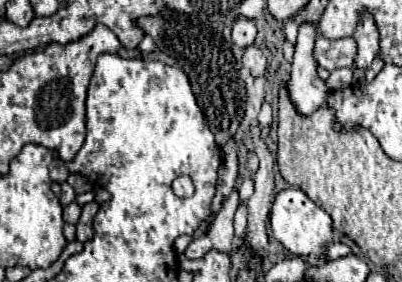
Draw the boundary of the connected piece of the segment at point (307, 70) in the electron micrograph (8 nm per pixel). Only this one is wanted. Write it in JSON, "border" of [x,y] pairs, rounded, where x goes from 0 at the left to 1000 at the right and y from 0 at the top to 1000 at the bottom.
{"border":[[[774,82],[744,89],[744,131],[734,160],[734,209],[724,238],[724,280],[714,294],[719,351],[729,358],[744,408],[764,415],[789,394],[818,330],[808,287],[789,273],[789,223],[779,209],[779,160],[794,110]]]}

